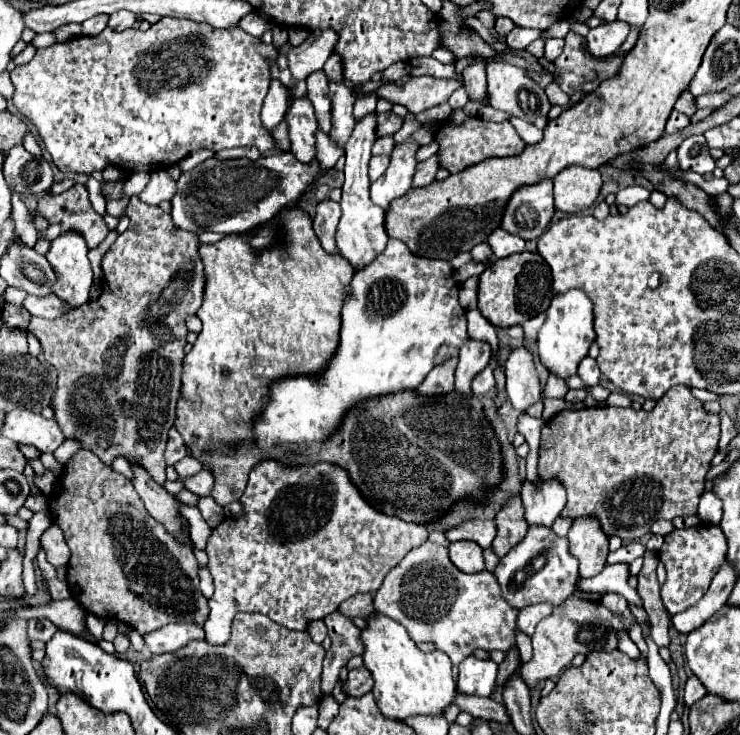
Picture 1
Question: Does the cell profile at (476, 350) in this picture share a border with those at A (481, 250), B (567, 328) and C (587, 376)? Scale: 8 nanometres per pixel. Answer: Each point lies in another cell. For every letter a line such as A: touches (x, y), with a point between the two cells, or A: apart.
A: apart
B: apart
C: apart

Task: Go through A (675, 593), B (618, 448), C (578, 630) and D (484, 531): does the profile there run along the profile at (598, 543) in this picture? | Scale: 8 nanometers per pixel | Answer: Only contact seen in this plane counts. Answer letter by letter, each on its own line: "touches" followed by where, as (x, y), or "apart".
A: apart
B: touches (597, 521)
C: apart
D: apart

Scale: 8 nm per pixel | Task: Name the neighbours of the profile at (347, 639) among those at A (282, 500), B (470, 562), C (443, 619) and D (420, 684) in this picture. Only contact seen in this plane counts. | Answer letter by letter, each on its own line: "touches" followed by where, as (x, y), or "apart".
A: touches (329, 614)
B: apart
C: apart
D: touches (362, 642)

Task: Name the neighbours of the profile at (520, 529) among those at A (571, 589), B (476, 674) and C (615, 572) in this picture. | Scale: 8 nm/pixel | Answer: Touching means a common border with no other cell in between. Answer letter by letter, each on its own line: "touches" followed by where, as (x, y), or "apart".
A: touches (517, 542)
B: apart
C: apart

